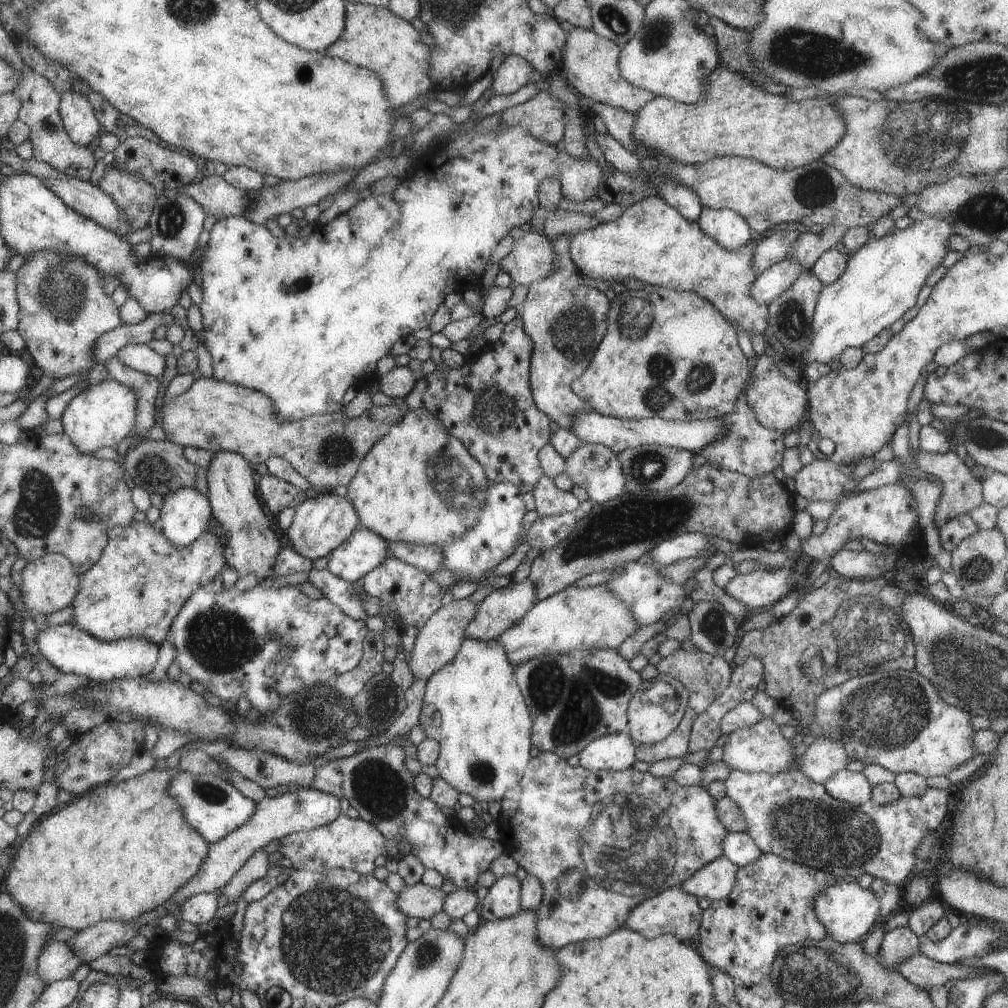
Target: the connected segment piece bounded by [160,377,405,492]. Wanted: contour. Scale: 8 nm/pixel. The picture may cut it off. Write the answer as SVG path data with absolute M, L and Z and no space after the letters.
M199 377L178 397L162 400L162 429L167 435L165 440L182 447L197 447L214 453L215 451L231 451L240 454L251 465L260 465L269 457L281 457L290 463L310 486L319 492L331 491L343 484L346 486L356 474L360 462L367 456L369 449L383 437L393 425L404 416L405 411L390 404L371 406L363 414L350 419L343 411L331 414L318 414L296 421L278 421L276 411L272 407L272 399L261 391L252 388L218 381L213 378Z

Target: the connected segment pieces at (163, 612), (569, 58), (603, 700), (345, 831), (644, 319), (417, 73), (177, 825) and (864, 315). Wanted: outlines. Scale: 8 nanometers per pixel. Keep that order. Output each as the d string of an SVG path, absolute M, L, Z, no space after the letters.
M146 521L115 525L108 535L110 541L100 561L81 575L80 591L71 606L72 622L101 640L143 637L159 644L167 637L184 602L221 570L225 563L224 546L209 531L191 545L173 546L160 530Z
M574 27L569 31L561 71L565 72L566 82L582 101L605 103L635 113L655 97L648 90L637 88L624 79L619 71L619 47L608 38L598 35L592 28Z
M613 649L589 651L570 650L561 654L541 653L514 666L515 682L523 695L527 712L532 720L530 746L534 752L549 751L567 760L577 755L593 739L611 733L621 733L627 728L628 702L641 684L638 672L633 672L627 659Z
M339 814L328 825L289 833L278 841L278 851L282 856L289 858L294 869L321 873L324 876L331 868L353 870L362 875L369 874L374 868L373 860L379 854L386 858L398 856L398 842L395 839L386 839L373 823L365 822L361 818L352 819L344 814Z
M645 286L643 289L625 289L621 293L615 294L610 302L610 308L607 312L608 328L596 346L596 352L592 356L591 364L584 370L580 377L572 382L572 390L588 404L591 411L600 415L617 417L620 419L646 419L647 417L659 417L664 421L694 421L708 418L723 418L726 414L732 413L736 409L736 400L746 388L747 376L750 376L747 370L747 360L741 354L737 346L737 334L735 328L729 324L728 319L719 316L716 307L708 299L691 291L679 292L662 286Z
M349 3L344 14L344 30L329 48L323 50L331 58L341 58L357 66L367 67L380 75L389 108L397 108L413 100L429 86L429 50L419 40L419 31L409 21L399 18L386 6L376 7L365 3Z
M177 768L149 769L117 784L113 782L100 784L84 795L73 798L67 804L60 806L55 812L44 817L32 828L29 836L23 840L16 856L13 858L6 878L7 892L13 895L13 898L24 907L24 911L31 918L79 931L101 920L135 921L145 911L155 909L161 903L169 900L176 890L196 873L208 854L208 843L205 842L204 838L201 838L201 835L193 827L189 826L188 821L184 818L184 811L180 810L180 803L176 801L176 798L169 796L168 784L174 777L175 770Z
M923 215L920 220L914 220L904 229L895 228L892 233L887 233L881 238L869 238L861 248L850 254L843 274L830 285L823 285L819 291L812 316L812 339L808 349L799 355L802 366L811 361L829 364L831 360L838 358L843 350L848 347L860 347L897 318L901 318L905 310L914 306L917 292L923 286L927 274L937 264L941 264L943 256L950 250L947 248L947 242L955 229L953 223L943 215Z

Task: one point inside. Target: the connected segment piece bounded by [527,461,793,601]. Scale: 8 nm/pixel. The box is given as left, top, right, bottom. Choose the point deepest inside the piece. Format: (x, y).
(744, 510)

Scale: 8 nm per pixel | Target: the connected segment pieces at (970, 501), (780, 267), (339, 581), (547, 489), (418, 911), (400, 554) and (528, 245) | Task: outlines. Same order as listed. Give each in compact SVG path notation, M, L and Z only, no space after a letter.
M914 446L908 448L909 454L913 457L913 466L925 474L934 476L940 482L941 494L939 500L936 500L937 506L933 514L934 524L938 532L945 522L958 515L966 515L967 512L982 503L981 483L970 473L968 467L955 455L954 451L931 454L923 448L917 449L917 452L913 451L914 449Z
M781 259L760 272L756 280L753 281L751 297L762 305L768 305L781 292L787 290L801 273L807 274L807 272L810 272L810 268L807 270L799 263Z
M326 568L309 569L306 573L309 584L317 588L329 602L336 603L351 618L364 620L366 614L360 600L364 593L361 587L357 589L355 583L331 574Z
M547 475L540 477L531 494L534 498L534 509L539 517L558 515L569 511L578 512L580 501L571 491L557 489Z
M421 881L405 886L398 895L400 911L406 917L415 916L419 919L429 919L439 910L443 910L443 900L446 900L439 887L429 888Z
M401 541L389 542L391 556L401 562L413 565L426 573L435 572L442 568L442 545L414 545Z
M525 230L523 238L515 240L513 249L498 262L499 270L526 287L546 279L556 266L552 242L545 235Z

